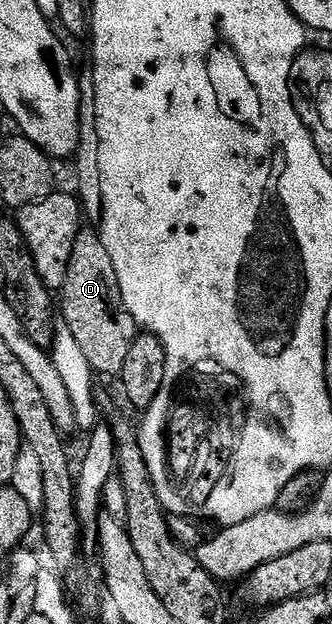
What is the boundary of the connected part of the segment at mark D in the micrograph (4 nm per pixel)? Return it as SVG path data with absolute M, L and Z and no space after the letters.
M82 229L76 235L66 281L58 291L58 311L78 341L79 348L85 353L93 372L97 376L119 376L122 365L126 363L126 353L130 353L130 345L137 337L138 328L132 319L122 317L114 265L110 261L110 255L106 253L104 242L95 230Z

